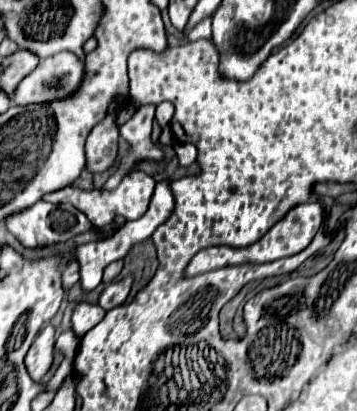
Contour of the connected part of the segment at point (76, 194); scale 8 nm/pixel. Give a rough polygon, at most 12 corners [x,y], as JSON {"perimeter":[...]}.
{"perimeter":[[132,170],[112,192],[66,186],[46,202],[70,202],[94,226],[116,214],[138,220],[153,195],[154,179]]}

